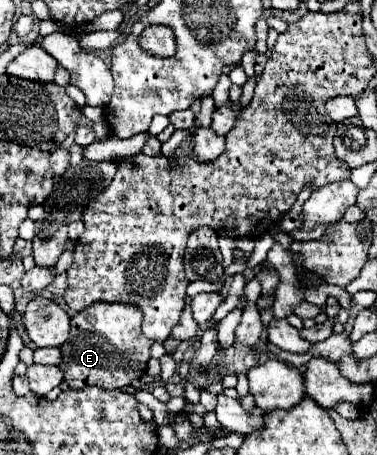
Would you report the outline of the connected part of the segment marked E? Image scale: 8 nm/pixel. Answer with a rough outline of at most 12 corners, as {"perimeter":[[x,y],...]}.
{"perimeter":[[131,303],[71,319],[61,371],[71,389],[123,389],[153,341]]}

